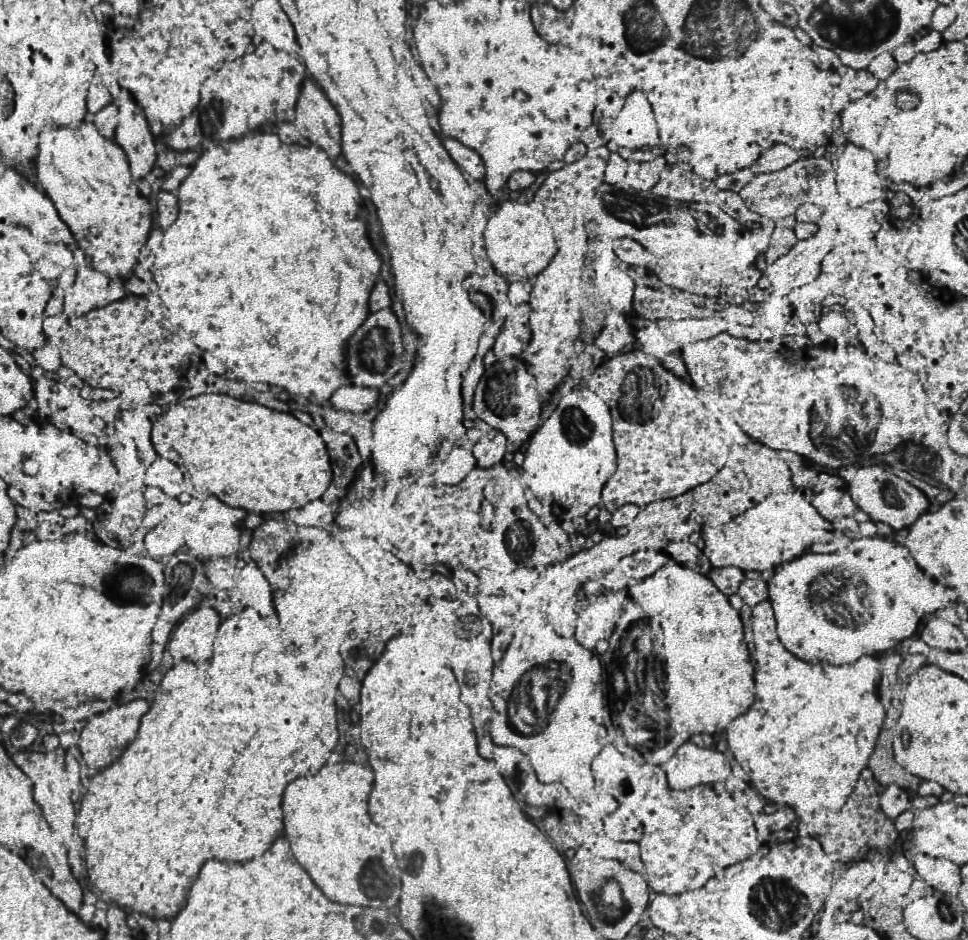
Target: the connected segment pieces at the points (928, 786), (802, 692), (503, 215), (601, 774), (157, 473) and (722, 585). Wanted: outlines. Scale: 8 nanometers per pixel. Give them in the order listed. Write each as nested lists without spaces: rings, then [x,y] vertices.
[[[924,780],[924,782],[920,784],[918,794],[920,794],[920,796],[930,796],[930,794],[942,796],[942,794],[944,794],[944,788],[942,788],[940,784],[936,784],[936,782],[926,782],[926,780]]]
[[[768,600],[752,608],[752,632],[756,702],[746,714],[730,722],[726,730],[728,750],[764,798],[792,806],[794,810],[802,810],[804,806],[838,810],[852,794],[862,768],[866,768],[882,722],[886,720],[884,706],[874,694],[882,662],[876,656],[860,656],[856,662],[834,666],[824,660],[796,658],[782,646],[776,634],[774,612]]]
[[[506,200],[498,206],[498,210],[490,216],[484,232],[488,260],[500,276],[516,276],[520,280],[532,278],[542,272],[550,260],[556,256],[556,234],[550,220],[528,202]]]
[[[610,742],[602,746],[600,754],[592,760],[590,768],[598,788],[622,800],[628,808],[632,808],[634,816],[640,820],[644,828],[644,836],[636,844],[638,844],[640,860],[646,866],[644,876],[654,892],[680,894],[680,892],[702,888],[718,870],[750,858],[750,854],[754,854],[764,844],[764,838],[758,836],[754,828],[754,816],[744,806],[738,806],[732,800],[732,796],[728,794],[722,782],[700,784],[688,790],[674,790],[668,786],[666,774],[660,766],[652,766],[646,762],[636,764],[634,760],[622,756]]]
[[[166,458],[156,460],[150,466],[150,474],[148,480],[152,486],[158,486],[160,490],[164,490],[168,496],[180,496],[182,492],[186,492],[184,486],[184,474],[180,472],[180,468],[176,464],[172,464]]]
[[[726,566],[726,568],[710,568],[708,576],[712,578],[712,582],[718,586],[720,592],[724,592],[726,596],[736,594],[740,584],[746,580],[744,572],[740,568],[734,566]]]

